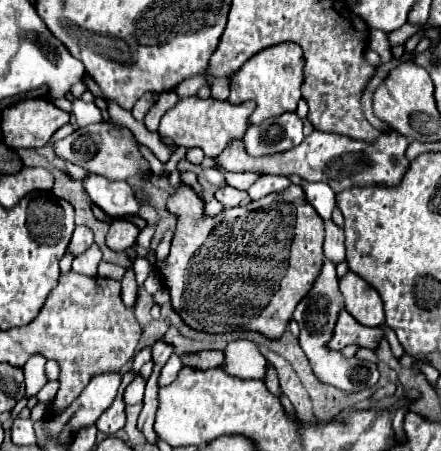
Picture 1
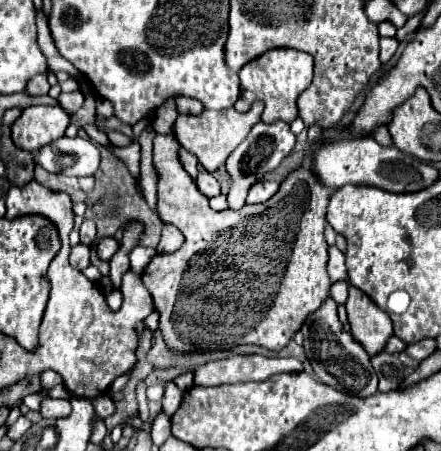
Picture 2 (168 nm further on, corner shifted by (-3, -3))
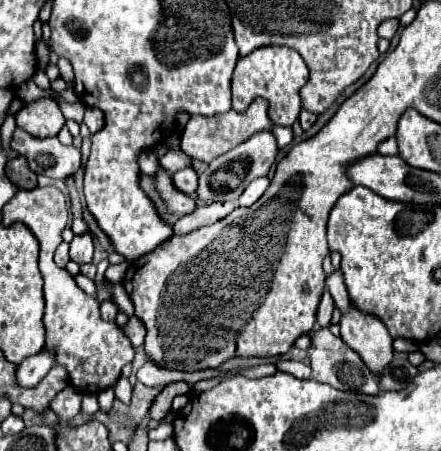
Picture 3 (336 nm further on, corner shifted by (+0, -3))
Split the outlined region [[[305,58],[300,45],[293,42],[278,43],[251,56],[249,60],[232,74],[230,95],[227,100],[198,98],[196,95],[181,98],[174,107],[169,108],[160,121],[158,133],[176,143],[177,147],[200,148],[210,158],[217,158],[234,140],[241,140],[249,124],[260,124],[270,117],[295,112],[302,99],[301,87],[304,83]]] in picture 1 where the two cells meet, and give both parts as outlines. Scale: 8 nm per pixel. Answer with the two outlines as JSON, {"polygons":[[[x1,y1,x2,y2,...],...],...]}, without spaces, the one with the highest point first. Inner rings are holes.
{"polygons":[[[293,42,278,43,251,56,249,60,232,74,230,104,242,104,254,100,256,109,249,118,249,124,260,124,270,117,295,112,302,99,301,87,304,83,305,58,300,45]],[[196,95,181,98,174,107,169,108,160,121,158,133,176,143,177,147,200,148,210,158,217,158,234,140,241,140,249,126,249,118,256,109,254,100,242,104,230,104,228,100,198,98]]]}

